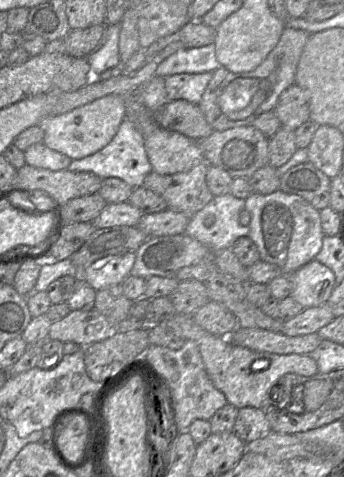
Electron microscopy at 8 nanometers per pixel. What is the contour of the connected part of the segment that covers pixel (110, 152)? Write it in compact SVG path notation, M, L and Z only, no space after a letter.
M124 118L113 139L98 152L81 159L74 159L68 170L91 172L101 179L119 178L133 189L143 186L146 176L152 172L152 166L144 147L144 137L136 125Z

